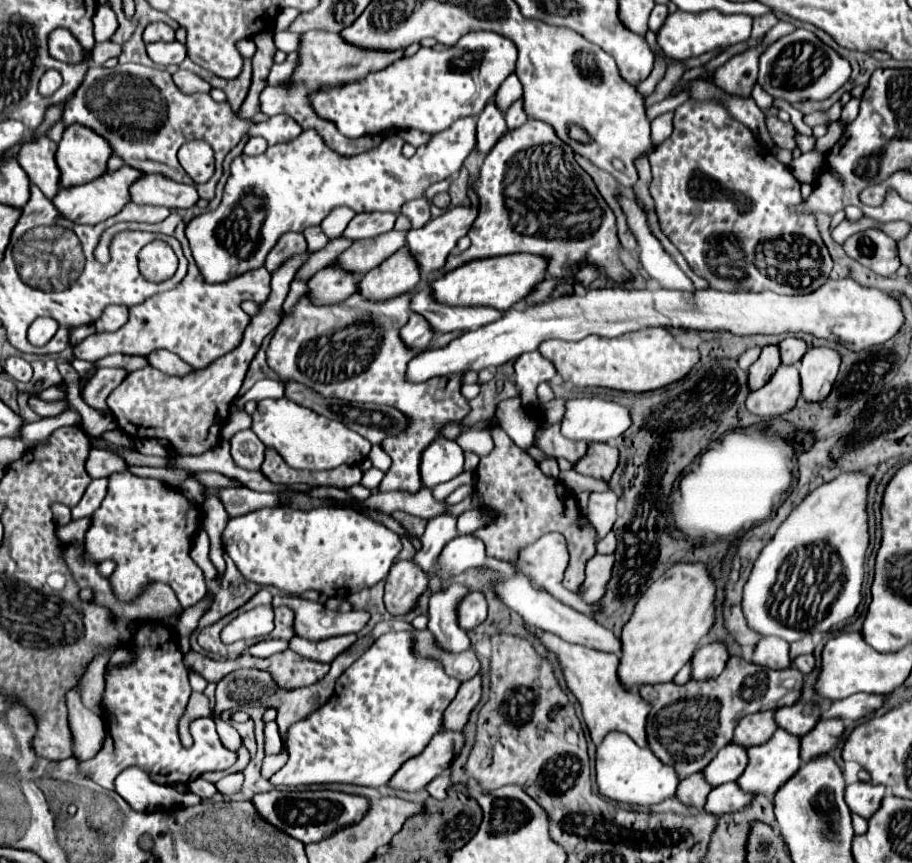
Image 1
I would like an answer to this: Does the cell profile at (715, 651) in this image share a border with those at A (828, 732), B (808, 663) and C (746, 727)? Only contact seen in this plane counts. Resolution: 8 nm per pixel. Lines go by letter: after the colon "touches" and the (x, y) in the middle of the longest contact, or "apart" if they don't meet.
A: apart
B: apart
C: apart

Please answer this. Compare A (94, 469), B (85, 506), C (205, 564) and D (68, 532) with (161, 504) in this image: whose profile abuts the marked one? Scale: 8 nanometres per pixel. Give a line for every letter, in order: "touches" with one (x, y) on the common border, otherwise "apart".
A: touches (116, 472)
B: touches (103, 497)
C: touches (194, 560)
D: touches (85, 531)

